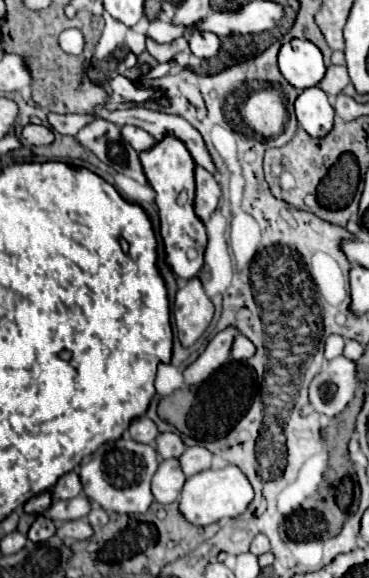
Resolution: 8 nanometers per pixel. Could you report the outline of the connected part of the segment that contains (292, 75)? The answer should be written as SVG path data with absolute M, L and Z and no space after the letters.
M289 40L279 50L279 70L297 90L317 86L325 76L325 64L319 48L309 40Z

